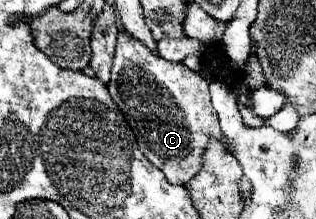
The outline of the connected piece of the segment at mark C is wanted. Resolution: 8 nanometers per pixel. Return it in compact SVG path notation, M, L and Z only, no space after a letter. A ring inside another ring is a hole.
M125 29L117 33L117 49L107 87L133 129L139 151L161 169L173 185L187 183L199 171L201 153L209 139L223 141L207 81L189 71L183 63L165 61L161 55L149 51Z

